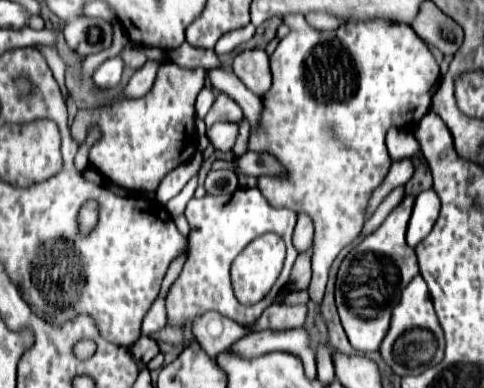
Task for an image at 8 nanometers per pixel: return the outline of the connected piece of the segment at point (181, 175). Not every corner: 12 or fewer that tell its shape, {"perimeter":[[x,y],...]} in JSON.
{"perimeter":[[202,156],[174,168],[156,190],[166,204],[198,172]]}

